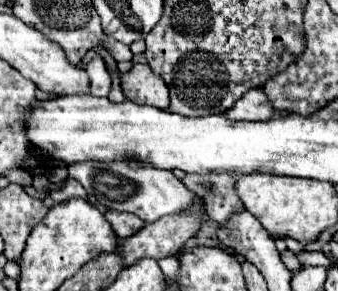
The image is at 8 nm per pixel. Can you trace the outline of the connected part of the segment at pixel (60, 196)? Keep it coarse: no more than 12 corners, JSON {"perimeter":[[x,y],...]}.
{"perimeter":[[67,178],[63,189],[49,195],[57,203],[74,197],[88,201],[83,186]]}

